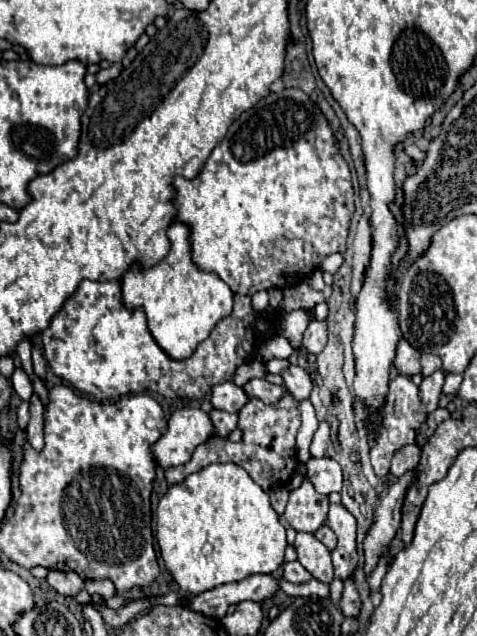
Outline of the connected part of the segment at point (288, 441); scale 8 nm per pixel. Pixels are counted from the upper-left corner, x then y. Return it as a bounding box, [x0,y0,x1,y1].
[166,392,300,492]

